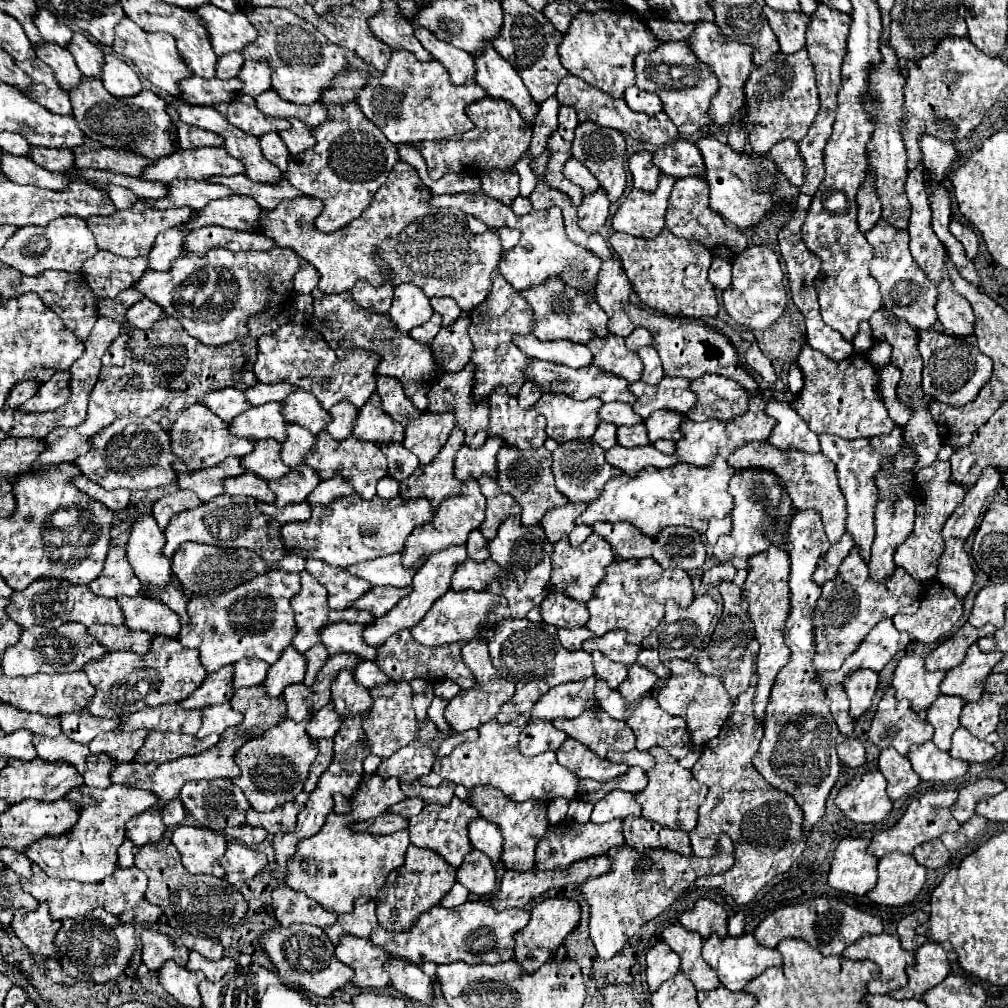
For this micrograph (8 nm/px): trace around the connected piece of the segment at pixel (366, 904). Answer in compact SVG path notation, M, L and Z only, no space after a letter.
M359 897L355 901L355 907L351 913L339 915L337 923L331 927L325 927L325 935L331 939L333 945L337 945L339 937L343 933L355 935L355 937L369 937L373 925L377 925L375 917L375 901L369 897Z

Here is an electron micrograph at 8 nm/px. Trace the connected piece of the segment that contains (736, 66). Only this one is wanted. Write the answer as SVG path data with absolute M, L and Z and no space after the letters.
M697 23L695 33L689 37L689 45L693 47L695 55L711 65L711 69L715 69L715 75L719 79L719 93L713 97L711 101L711 119L715 125L727 125L729 119L735 115L735 111L739 109L739 105L743 103L743 85L751 73L751 65L753 65L753 45L729 39L721 33L721 29L715 23Z

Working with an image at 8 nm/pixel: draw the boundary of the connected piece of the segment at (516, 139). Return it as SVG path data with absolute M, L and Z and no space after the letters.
M485 97L475 105L467 107L467 115L475 121L475 129L463 133L463 137L451 137L447 141L423 141L415 145L427 161L429 177L441 179L445 173L463 171L463 169L509 169L519 159L529 153L531 127L521 119L515 105L503 99Z

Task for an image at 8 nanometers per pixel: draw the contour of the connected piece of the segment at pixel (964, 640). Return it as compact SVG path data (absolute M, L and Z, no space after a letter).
M965 623L955 635L951 635L949 639L945 639L933 653L929 653L929 657L925 659L925 665L929 671L949 671L957 665L961 665L967 649L977 643L981 637L993 635L995 627L993 625L985 625L985 627L973 627L971 623Z

